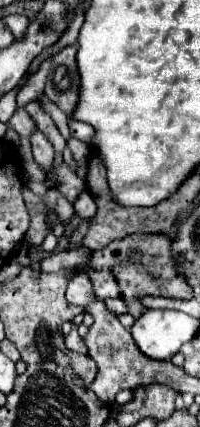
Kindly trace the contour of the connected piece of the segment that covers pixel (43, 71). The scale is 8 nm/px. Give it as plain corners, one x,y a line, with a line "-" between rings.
47,58
41,64
41,68
37,70
37,74
33,74
29,78
29,82
19,90
19,94
17,94
17,106
25,106
27,102
31,102
31,100
35,100
35,98
39,98
43,94
43,86
45,86
45,78
47,78
49,68
51,68
51,60

